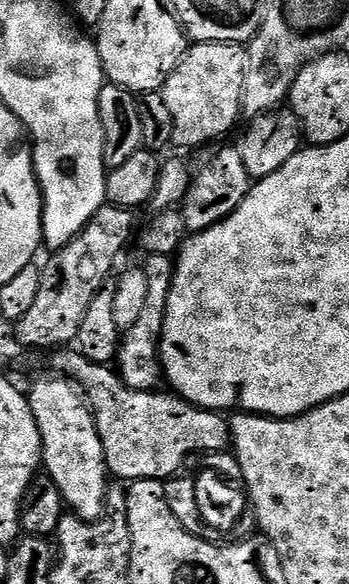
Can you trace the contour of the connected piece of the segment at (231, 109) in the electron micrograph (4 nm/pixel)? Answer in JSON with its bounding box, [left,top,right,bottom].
[161,42,247,148]

